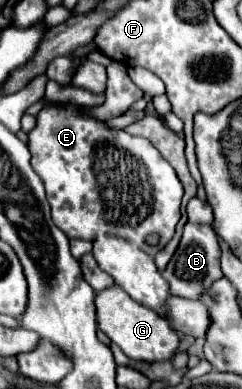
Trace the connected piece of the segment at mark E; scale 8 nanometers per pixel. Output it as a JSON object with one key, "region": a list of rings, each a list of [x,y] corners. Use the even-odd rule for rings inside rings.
{"region":[[[76,104],[46,106],[36,116],[36,126],[28,132],[28,148],[32,154],[32,168],[38,172],[46,186],[46,198],[52,208],[54,224],[68,238],[94,240],[96,234],[116,234],[128,238],[138,248],[154,256],[174,236],[174,228],[180,220],[182,184],[174,168],[162,158],[162,154],[146,140],[128,134],[120,128],[108,128],[104,120],[86,116]],[[158,234],[160,242],[150,246],[146,236]]]}

